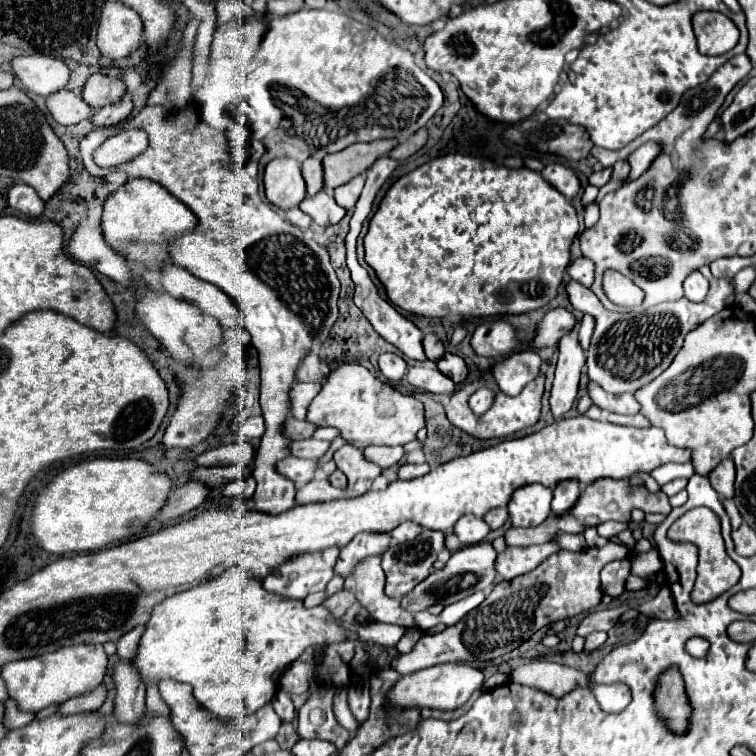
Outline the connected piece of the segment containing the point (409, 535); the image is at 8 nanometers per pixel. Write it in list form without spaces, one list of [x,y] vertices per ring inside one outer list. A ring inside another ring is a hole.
[[[406,521],[391,532],[391,537],[397,539],[400,543],[409,543],[409,541],[413,541],[419,533],[421,533],[421,527],[419,527],[417,523]]]

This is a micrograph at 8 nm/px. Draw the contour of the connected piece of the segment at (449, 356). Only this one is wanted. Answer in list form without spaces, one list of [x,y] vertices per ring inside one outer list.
[[[445,353],[439,361],[435,361],[435,365],[437,365],[437,369],[443,375],[451,377],[455,383],[463,383],[465,377],[467,377],[467,365],[465,365],[465,361],[461,357],[453,355],[453,353]]]

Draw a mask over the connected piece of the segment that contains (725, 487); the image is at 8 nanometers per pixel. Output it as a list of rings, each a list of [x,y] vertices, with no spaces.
[[[727,457],[723,459],[709,475],[711,487],[715,487],[715,491],[719,491],[719,495],[723,499],[731,499],[733,497],[733,481],[735,481],[735,465],[733,461]]]

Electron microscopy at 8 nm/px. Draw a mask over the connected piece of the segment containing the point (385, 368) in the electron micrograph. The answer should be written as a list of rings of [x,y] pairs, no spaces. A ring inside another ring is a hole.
[[[383,353],[383,355],[379,355],[377,363],[379,363],[381,373],[383,373],[387,379],[391,379],[391,381],[403,379],[405,369],[407,369],[405,359],[399,357],[399,355],[395,355],[395,353]]]

